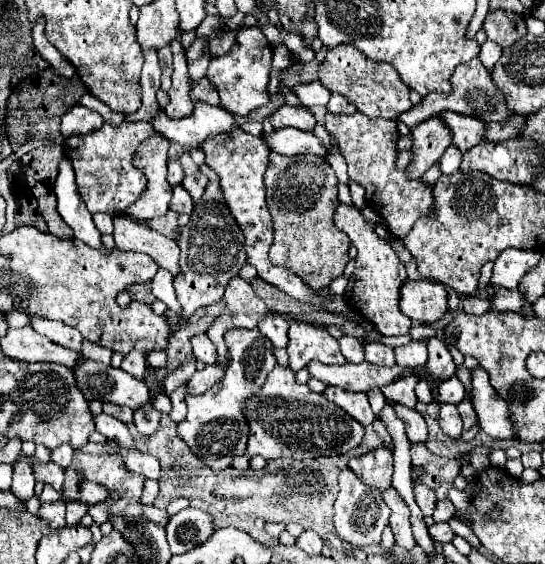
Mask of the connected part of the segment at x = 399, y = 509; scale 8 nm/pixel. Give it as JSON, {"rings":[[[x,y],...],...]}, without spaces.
{"rings":[[[392,486],[382,492],[382,498],[390,506],[390,510],[392,510],[390,526],[394,530],[396,544],[400,544],[404,548],[412,548],[416,542],[414,542],[412,528],[410,528],[410,508],[406,506],[406,502],[400,498],[396,488],[392,488]]]}

